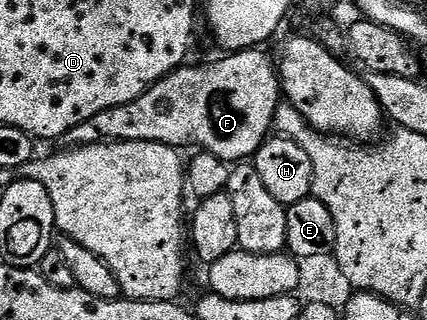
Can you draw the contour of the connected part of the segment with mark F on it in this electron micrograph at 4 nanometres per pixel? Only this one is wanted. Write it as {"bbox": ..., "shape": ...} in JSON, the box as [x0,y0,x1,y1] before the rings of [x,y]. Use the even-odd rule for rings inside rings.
{"bbox":[63,47,283,162],"shape":[[[260,47],[242,48],[240,52],[229,52],[222,60],[214,64],[201,64],[198,68],[182,66],[169,72],[151,85],[139,98],[127,102],[123,106],[111,106],[107,110],[99,110],[95,118],[88,122],[79,122],[63,140],[69,148],[80,148],[100,138],[105,142],[130,140],[131,142],[159,142],[160,144],[194,144],[194,149],[210,152],[226,162],[248,161],[267,137],[274,131],[273,124],[277,120],[277,110],[283,103],[281,78],[274,57],[261,52]]]}

